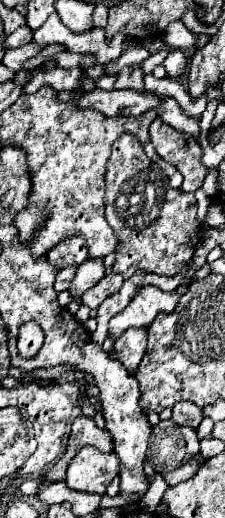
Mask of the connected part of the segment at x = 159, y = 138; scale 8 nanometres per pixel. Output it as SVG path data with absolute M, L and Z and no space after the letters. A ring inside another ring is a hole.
M156 118L150 126L150 142L156 148L156 152L178 168L178 172L184 176L182 190L194 192L202 186L206 168L200 162L202 150L196 144L196 140L190 134L180 134L174 128L168 128L160 118Z

